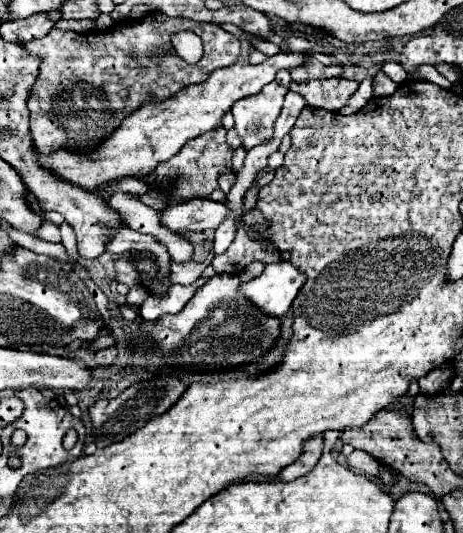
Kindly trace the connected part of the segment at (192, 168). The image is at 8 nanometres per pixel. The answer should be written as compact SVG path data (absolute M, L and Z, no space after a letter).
M215 129L213 133L205 133L201 137L195 137L177 153L177 157L171 157L169 161L157 165L157 169L145 177L139 177L139 181L147 183L151 191L165 191L169 195L167 207L179 205L183 201L189 201L193 197L207 197L213 191L219 189L219 175L229 172L231 167L233 149L225 141L225 129Z

